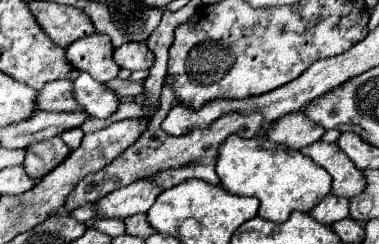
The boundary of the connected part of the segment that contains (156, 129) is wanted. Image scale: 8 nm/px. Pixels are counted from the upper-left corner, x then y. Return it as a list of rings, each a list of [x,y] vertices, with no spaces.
[[[163,84],[163,92],[161,92],[161,98],[165,96],[165,100],[161,100],[161,108],[159,112],[151,118],[151,124],[147,128],[147,132],[135,142],[131,144],[121,156],[117,156],[109,166],[101,168],[99,172],[93,172],[89,176],[85,176],[73,190],[71,194],[67,196],[65,204],[59,206],[51,216],[69,216],[75,208],[79,206],[85,206],[89,202],[95,202],[103,196],[107,196],[109,192],[117,190],[117,188],[123,188],[123,186],[129,186],[141,178],[147,178],[155,172],[163,172],[167,168],[179,168],[179,166],[185,166],[185,164],[191,164],[191,162],[199,162],[201,158],[209,156],[209,158],[217,158],[217,152],[219,152],[219,144],[223,144],[223,140],[227,140],[227,136],[231,134],[239,134],[241,138],[253,138],[259,128],[263,126],[263,118],[261,118],[261,112],[255,110],[251,114],[241,114],[241,112],[233,112],[233,114],[227,114],[223,116],[221,120],[217,120],[213,126],[203,129],[193,129],[189,133],[180,136],[173,137],[167,136],[163,130],[161,130],[161,120],[159,120],[159,114],[165,114],[169,108],[171,108],[171,100],[173,100],[173,92],[171,92],[171,84]]]

